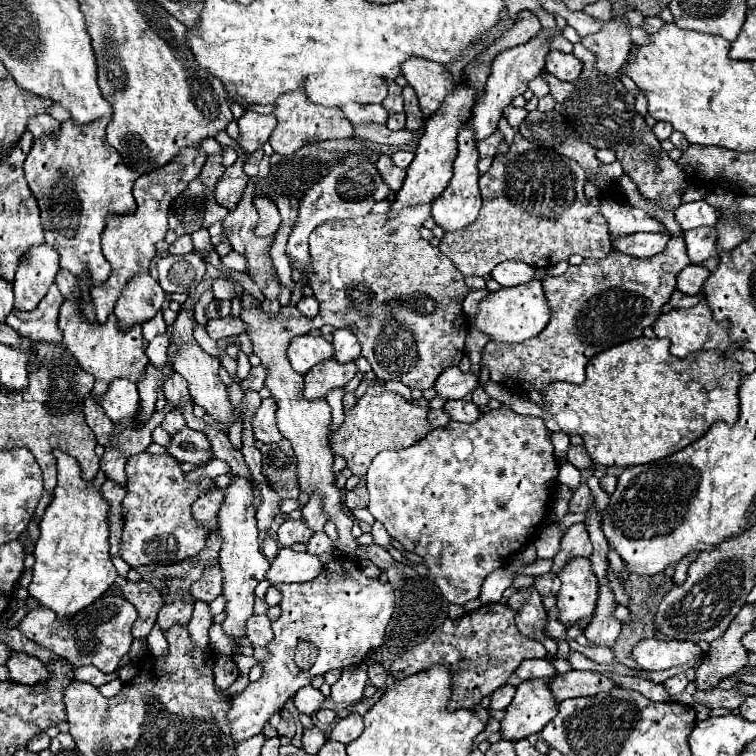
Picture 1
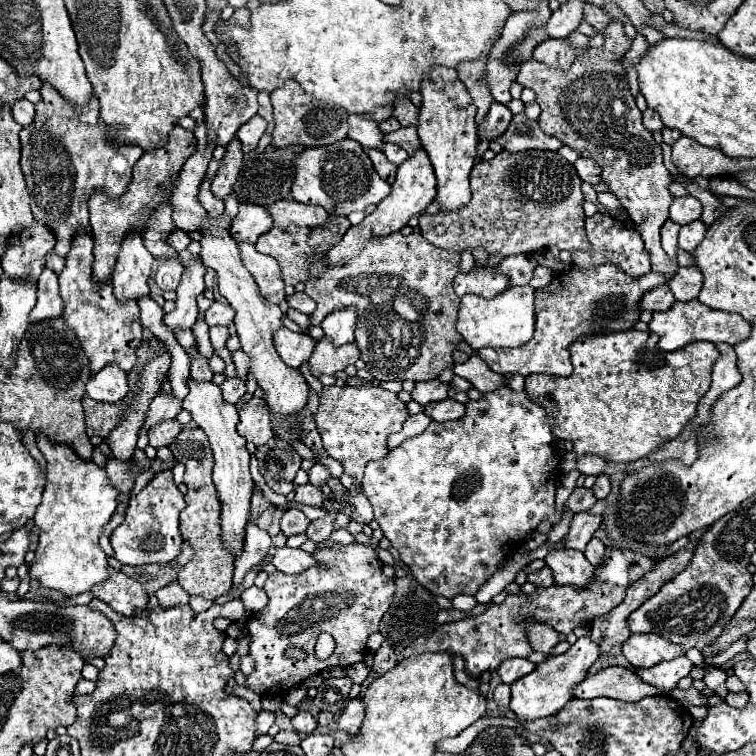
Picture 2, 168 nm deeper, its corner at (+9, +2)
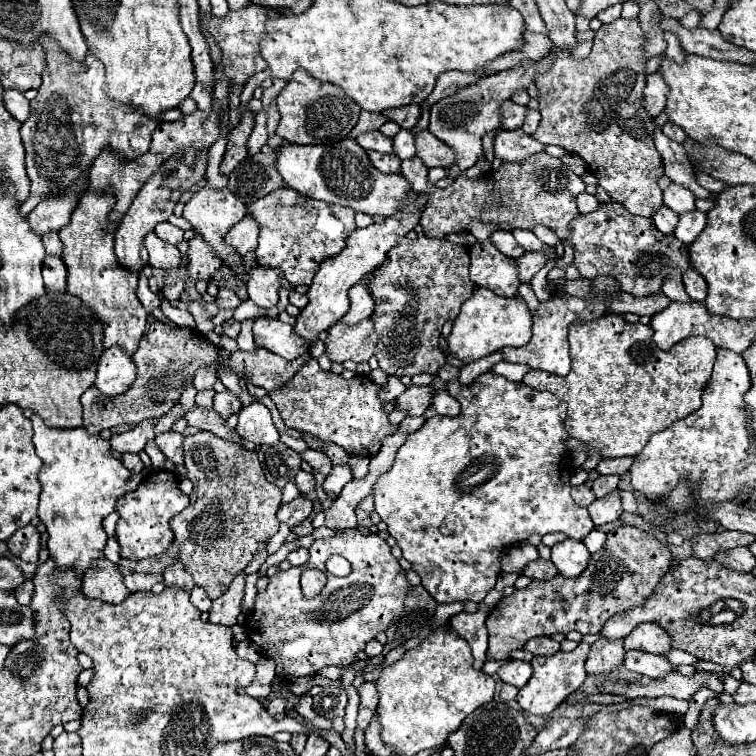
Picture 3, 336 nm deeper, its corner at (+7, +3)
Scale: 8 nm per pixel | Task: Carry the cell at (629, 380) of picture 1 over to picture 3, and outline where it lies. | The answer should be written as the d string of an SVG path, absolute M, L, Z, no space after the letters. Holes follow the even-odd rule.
M607 313L593 321L575 321L569 325L571 343L571 371L565 377L551 375L547 371L529 371L523 383L537 391L551 391L563 399L567 407L567 433L601 457L635 457L641 453L649 437L667 429L673 421L683 419L701 407L701 391L705 389L717 349L707 337L689 337L673 345L669 351L659 351L651 339L653 329L643 323L627 323L621 315Z

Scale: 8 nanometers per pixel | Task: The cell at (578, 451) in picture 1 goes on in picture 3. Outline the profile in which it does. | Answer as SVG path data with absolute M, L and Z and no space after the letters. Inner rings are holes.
M619 457L619 459L603 459L599 465L597 465L597 471L599 473L605 473L605 475L623 475L631 469L635 457Z

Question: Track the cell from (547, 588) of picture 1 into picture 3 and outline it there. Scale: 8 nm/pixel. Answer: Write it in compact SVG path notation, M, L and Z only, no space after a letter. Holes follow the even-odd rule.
M537 559L531 561L525 569L523 575L531 577L531 579L551 579L557 575L557 567L553 565L553 561L545 561L545 559Z

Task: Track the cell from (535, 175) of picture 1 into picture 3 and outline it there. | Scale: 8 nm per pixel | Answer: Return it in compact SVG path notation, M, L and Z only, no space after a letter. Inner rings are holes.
M535 153L521 163L503 163L499 171L491 171L477 179L457 177L447 189L435 189L429 205L421 213L421 225L427 237L445 239L449 233L461 233L469 229L473 219L495 223L497 227L509 225L513 229L531 229L535 225L547 225L559 239L569 237L569 223L577 217L575 197L585 191L585 183L559 159L543 153Z

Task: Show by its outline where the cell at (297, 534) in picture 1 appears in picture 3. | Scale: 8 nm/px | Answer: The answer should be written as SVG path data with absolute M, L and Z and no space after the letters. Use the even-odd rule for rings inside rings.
M299 495L297 499L293 499L291 503L283 503L277 511L277 519L281 523L287 523L289 527L299 525L301 521L305 521L313 511L313 503L309 499L305 499L303 495Z

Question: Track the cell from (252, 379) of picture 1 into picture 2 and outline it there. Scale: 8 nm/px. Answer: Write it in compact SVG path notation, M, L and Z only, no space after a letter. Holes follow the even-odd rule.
M235 376L235 378L227 378L223 384L221 384L221 390L223 390L223 400L227 404L237 404L237 400L247 392L245 388L245 380Z

